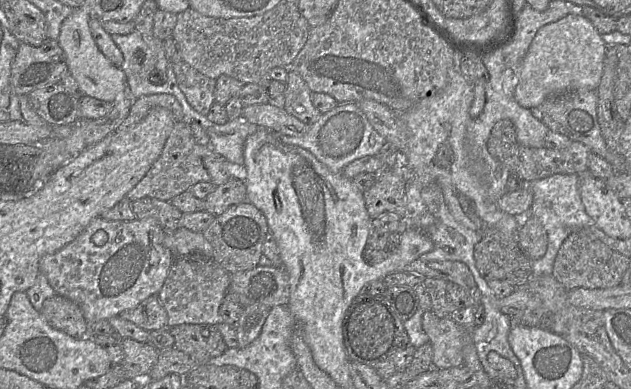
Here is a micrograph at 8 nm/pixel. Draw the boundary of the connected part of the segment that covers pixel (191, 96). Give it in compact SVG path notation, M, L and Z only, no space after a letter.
M182 59L174 60L172 65L177 84L188 103L206 116L215 103L216 79L203 75Z

